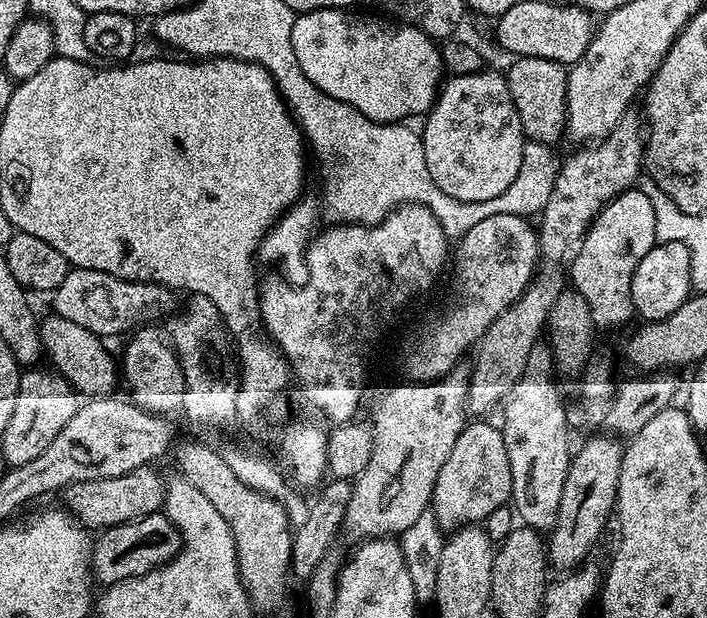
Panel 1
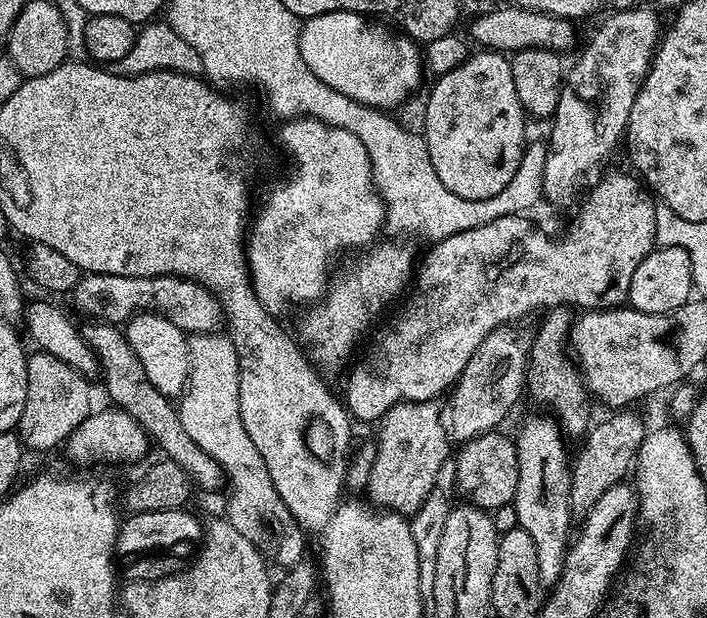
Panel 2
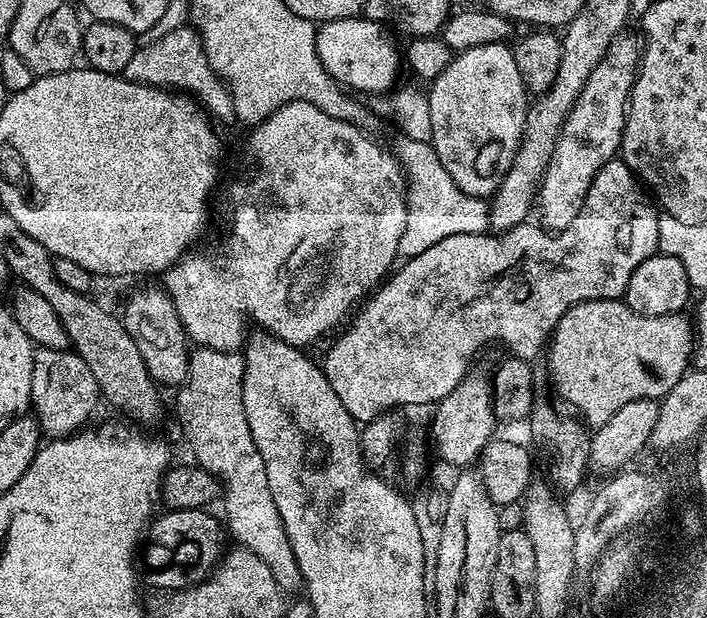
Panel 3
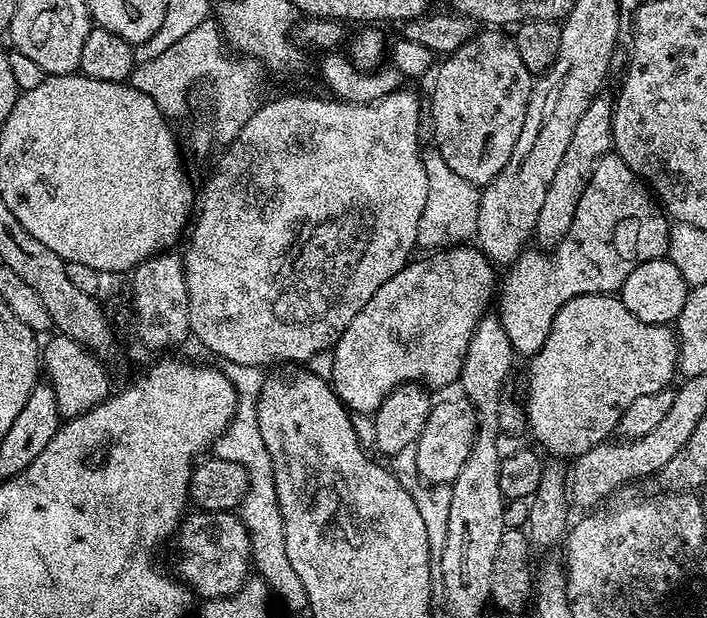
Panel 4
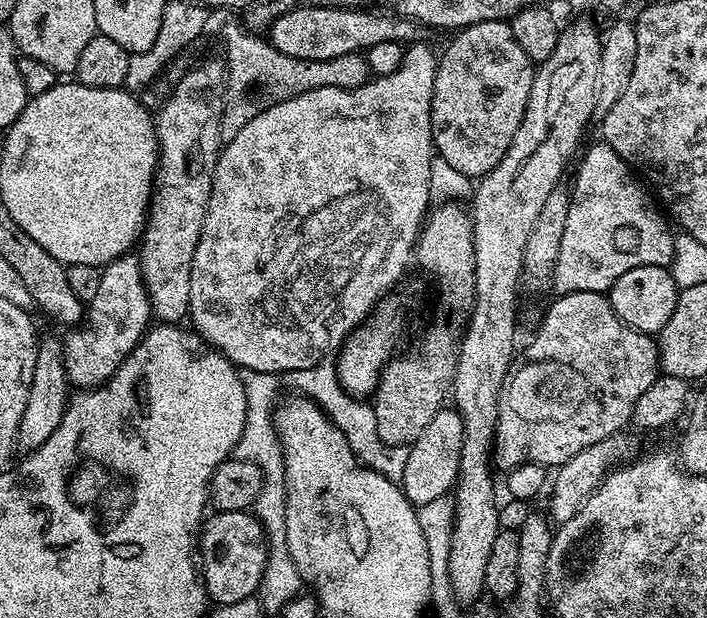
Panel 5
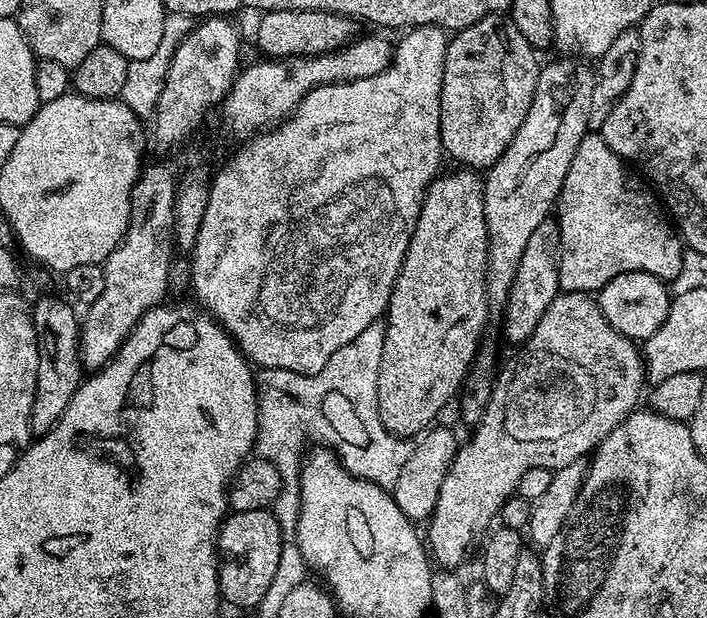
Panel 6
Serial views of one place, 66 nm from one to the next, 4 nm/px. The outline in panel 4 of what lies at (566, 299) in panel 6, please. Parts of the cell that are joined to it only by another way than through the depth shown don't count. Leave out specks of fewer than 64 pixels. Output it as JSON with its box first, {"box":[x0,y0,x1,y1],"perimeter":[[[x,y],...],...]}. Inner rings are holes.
{"box":[524,294,677,458],"perimeter":[[[582,294],[578,298],[570,298],[570,302],[566,302],[562,306],[562,310],[558,310],[558,314],[554,314],[554,322],[550,326],[550,334],[546,334],[546,342],[542,342],[542,350],[538,350],[527,361],[528,364],[528,401],[524,404],[524,412],[528,415],[528,428],[532,432],[536,432],[536,440],[541,444],[539,447],[543,449],[549,457],[552,458],[575,458],[581,456],[586,450],[590,450],[595,444],[605,443],[609,439],[611,432],[615,433],[620,426],[620,419],[626,410],[626,406],[630,406],[630,402],[636,401],[638,398],[644,397],[646,394],[658,394],[658,390],[669,387],[673,383],[672,375],[677,375],[676,366],[676,334],[669,325],[666,324],[647,324],[638,318],[634,318],[634,314],[630,314],[630,310],[626,310],[626,306],[620,301],[619,295],[605,294]]]}

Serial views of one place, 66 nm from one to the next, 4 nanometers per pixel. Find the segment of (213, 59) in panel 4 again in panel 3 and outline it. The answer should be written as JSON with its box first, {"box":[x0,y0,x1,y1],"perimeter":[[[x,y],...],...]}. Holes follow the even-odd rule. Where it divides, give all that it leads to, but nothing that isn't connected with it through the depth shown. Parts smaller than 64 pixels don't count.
{"box":[122,25,235,123],"perimeter":[[[182,25],[150,44],[143,43],[137,47],[122,75],[124,79],[135,84],[163,87],[191,94],[201,102],[205,111],[217,123],[219,121],[232,122],[235,119],[232,93],[228,91],[227,84],[210,66],[201,38],[190,26]]]}

